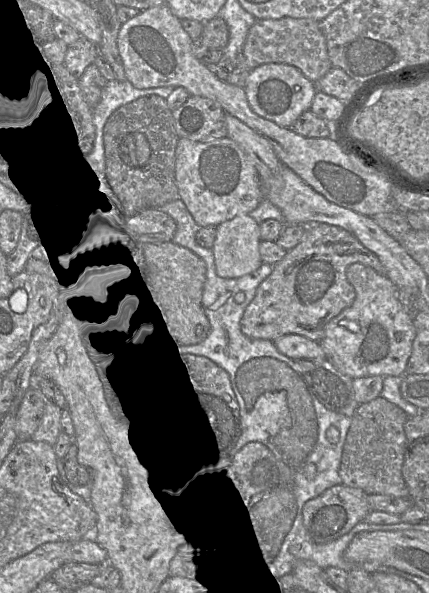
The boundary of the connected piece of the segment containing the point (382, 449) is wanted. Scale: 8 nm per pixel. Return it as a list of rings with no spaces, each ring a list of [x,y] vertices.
[[[382,397],[361,404],[355,411],[343,446],[339,476],[347,487],[359,488],[367,495],[382,494],[399,498],[408,498],[409,490],[402,476],[406,449],[405,423],[407,414]]]

